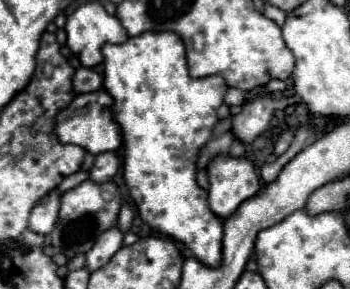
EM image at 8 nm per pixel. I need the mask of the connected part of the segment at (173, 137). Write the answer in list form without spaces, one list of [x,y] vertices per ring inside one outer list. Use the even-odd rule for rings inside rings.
[[[171,31],[131,37],[121,45],[107,43],[103,47],[103,57],[103,87],[113,97],[111,113],[123,135],[123,179],[131,199],[137,203],[139,217],[151,229],[183,243],[201,263],[217,267],[221,263],[223,223],[211,213],[211,209],[207,209],[207,191],[197,185],[197,157],[217,125],[217,109],[221,107],[227,89],[223,77],[189,77],[185,45],[179,35]]]

